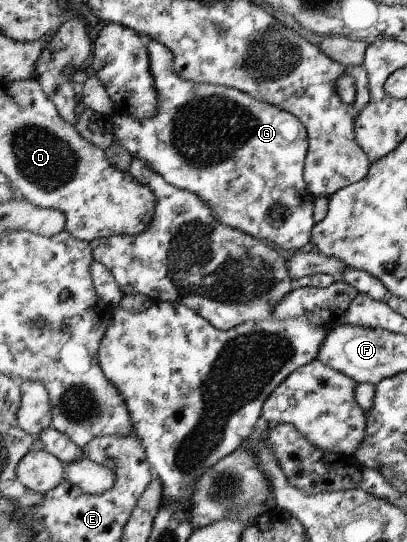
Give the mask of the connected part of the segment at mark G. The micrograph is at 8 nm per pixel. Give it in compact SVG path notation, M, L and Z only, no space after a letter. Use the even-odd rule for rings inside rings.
M154 39L147 40L148 49L150 51L151 74L155 78L155 88L159 92L159 111L150 117L150 119L134 119L128 115L112 114L113 133L115 141L118 142L124 149L127 149L133 157L143 160L152 168L152 171L163 176L169 184L186 191L191 191L194 195L199 195L199 198L206 201L211 206L211 211L220 223L226 227L238 228L238 231L243 231L246 235L251 235L256 239L264 239L265 242L273 243L281 247L281 249L300 249L312 239L312 230L315 229L316 221L312 217L314 213L314 198L315 196L307 189L307 184L304 181L304 166L306 155L308 155L308 135L305 125L291 112L284 111L283 108L276 107L271 103L261 102L257 99L252 99L251 95L237 90L236 88L210 85L209 83L194 83L182 79L176 75L174 66L174 52L171 48L166 47L163 43L158 43Z

